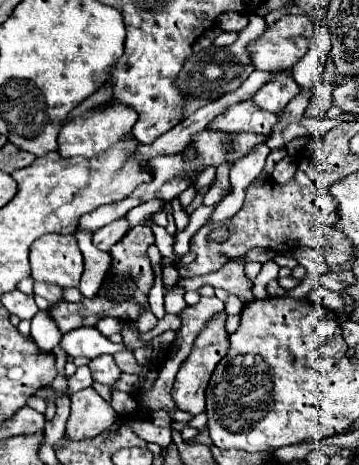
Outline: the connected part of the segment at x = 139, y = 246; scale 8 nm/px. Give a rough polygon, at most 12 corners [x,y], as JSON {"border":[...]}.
{"border":[[133,227],[111,247],[93,299],[51,307],[61,333],[101,317],[135,321],[149,307],[155,235]]}

